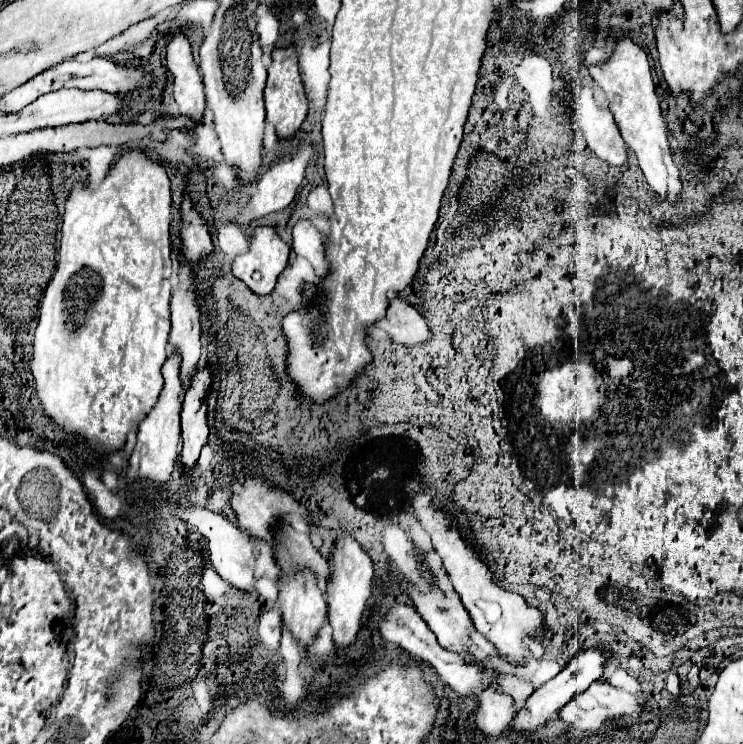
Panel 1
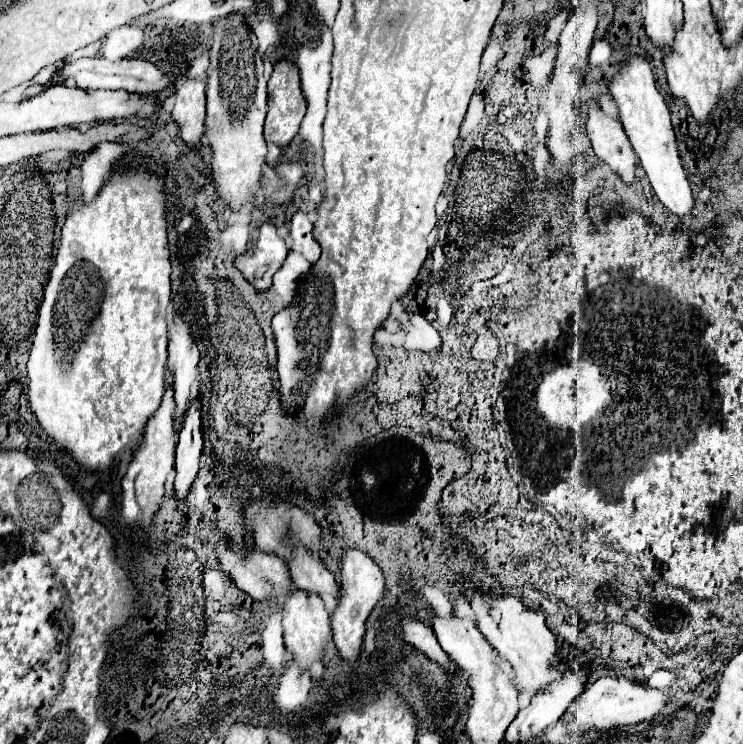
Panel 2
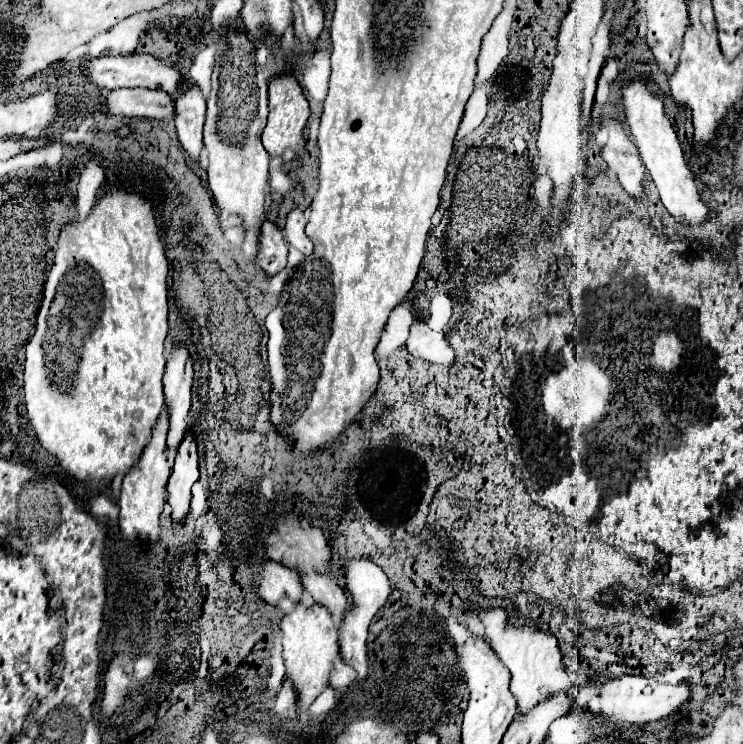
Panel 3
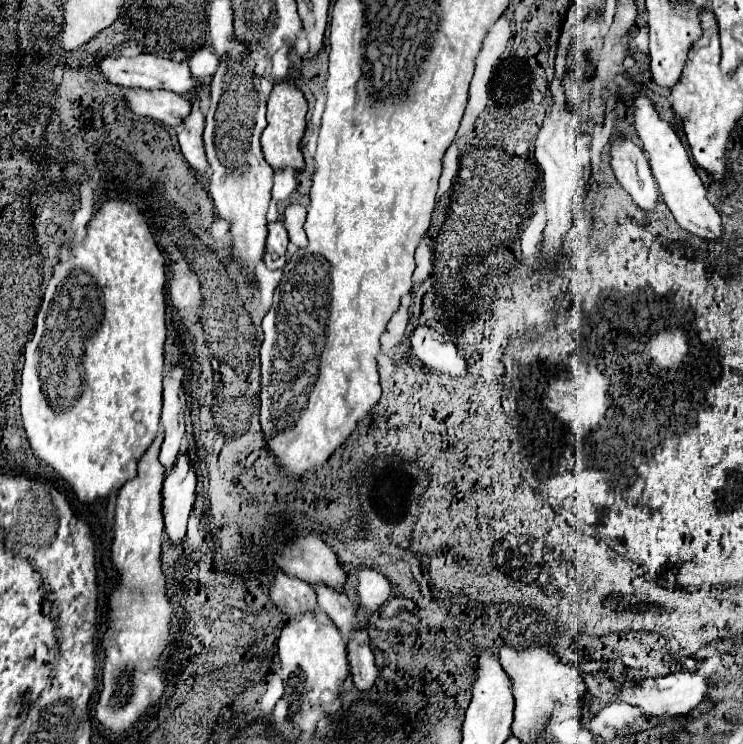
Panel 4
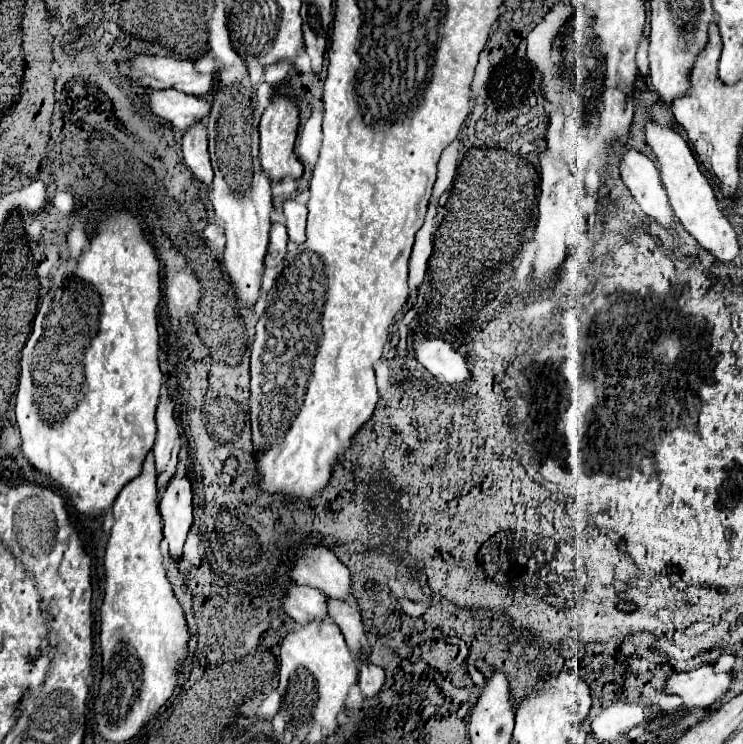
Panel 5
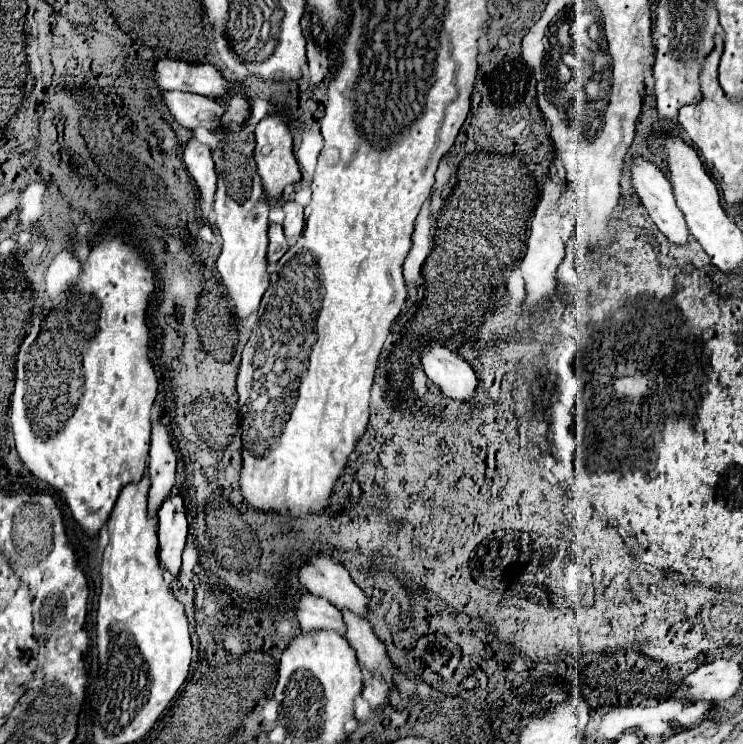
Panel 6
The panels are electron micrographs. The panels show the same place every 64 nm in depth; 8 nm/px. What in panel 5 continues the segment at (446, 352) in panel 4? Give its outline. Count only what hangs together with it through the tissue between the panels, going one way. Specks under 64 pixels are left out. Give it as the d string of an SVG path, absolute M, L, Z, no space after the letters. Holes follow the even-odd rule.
M416 336L414 340L418 362L438 380L450 386L464 386L470 382L472 374L466 360L444 340Z

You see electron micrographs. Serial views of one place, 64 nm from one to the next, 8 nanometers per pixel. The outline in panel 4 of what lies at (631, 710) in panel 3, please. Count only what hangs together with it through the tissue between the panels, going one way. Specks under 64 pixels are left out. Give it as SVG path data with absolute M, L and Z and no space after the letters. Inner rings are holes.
M678 672L678 674L668 674L662 678L646 678L640 680L638 686L628 688L616 696L612 696L610 700L620 700L632 706L638 706L642 710L644 716L662 716L662 714L688 714L690 710L698 708L706 698L708 692L712 688L712 680L698 674L698 672Z

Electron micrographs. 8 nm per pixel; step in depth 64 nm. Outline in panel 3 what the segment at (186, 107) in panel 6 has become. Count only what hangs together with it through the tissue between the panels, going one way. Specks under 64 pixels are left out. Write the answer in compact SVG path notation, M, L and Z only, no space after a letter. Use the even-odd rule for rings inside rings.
M132 88L132 90L112 90L106 96L106 108L112 116L134 116L134 118L156 118L174 120L176 100L164 90Z

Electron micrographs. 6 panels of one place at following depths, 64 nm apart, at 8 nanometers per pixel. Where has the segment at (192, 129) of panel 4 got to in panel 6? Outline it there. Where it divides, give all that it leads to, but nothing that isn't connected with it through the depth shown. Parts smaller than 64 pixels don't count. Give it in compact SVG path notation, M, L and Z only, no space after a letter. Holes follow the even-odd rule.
M196 136L188 140L184 148L184 164L194 178L198 190L200 190L200 210L202 210L202 220L210 226L214 226L214 196L216 196L216 166L212 160L212 152L206 144L202 144Z

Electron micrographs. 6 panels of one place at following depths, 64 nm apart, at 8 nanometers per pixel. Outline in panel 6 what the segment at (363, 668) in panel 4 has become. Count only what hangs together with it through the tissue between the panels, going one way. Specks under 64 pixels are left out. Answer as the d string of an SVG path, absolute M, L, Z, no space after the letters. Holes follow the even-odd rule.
M366 676L362 696L364 696L364 700L366 700L372 708L382 708L382 706L386 706L386 704L390 702L388 694L390 694L390 688L388 688L388 684L386 684L384 678L380 678L380 676Z

